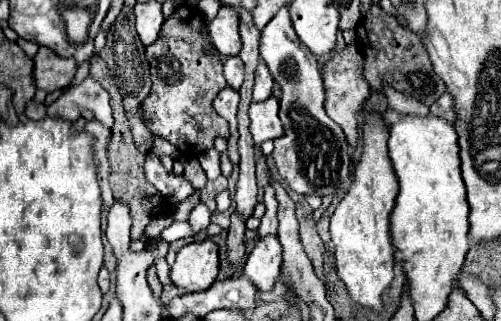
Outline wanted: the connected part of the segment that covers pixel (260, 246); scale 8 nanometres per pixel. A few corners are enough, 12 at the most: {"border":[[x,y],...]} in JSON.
{"border":[[260,238],[244,264],[244,276],[260,296],[274,288],[282,246]]}

